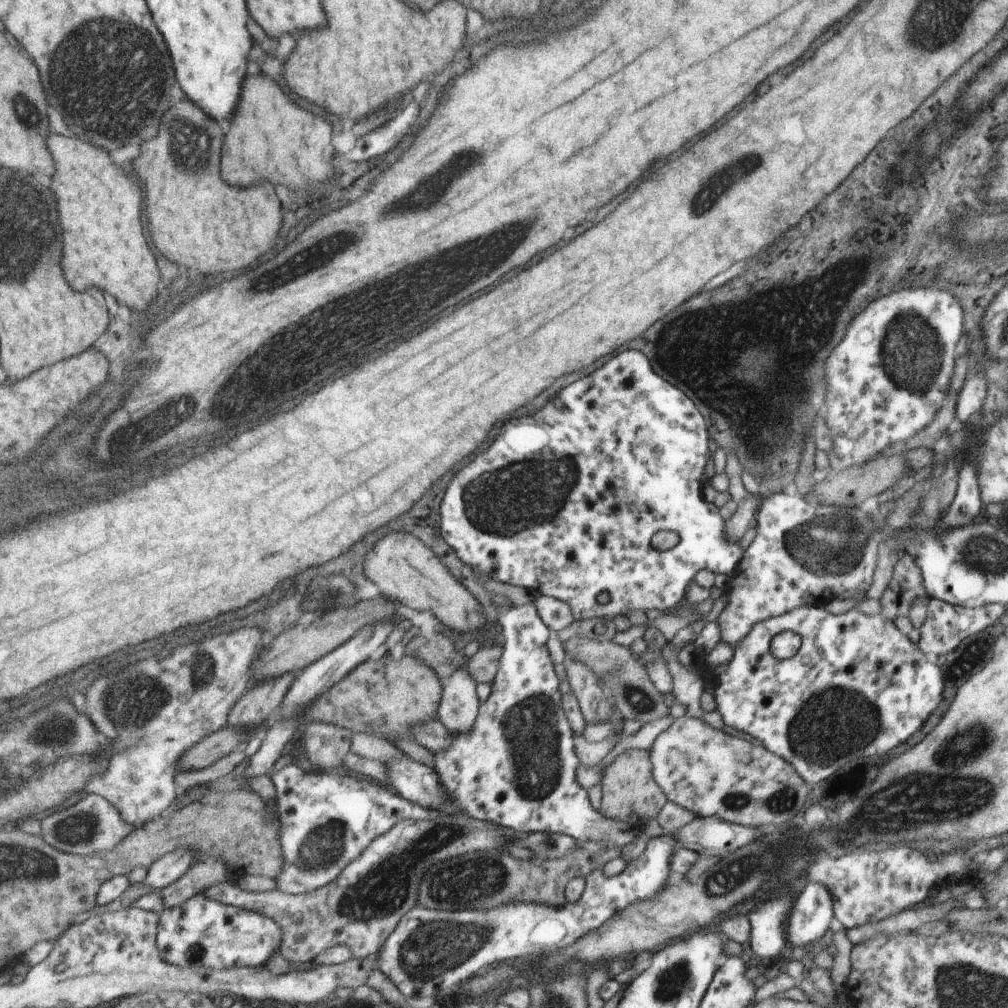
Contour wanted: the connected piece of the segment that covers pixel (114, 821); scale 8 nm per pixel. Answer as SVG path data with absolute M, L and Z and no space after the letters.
M89 794L71 807L42 820L42 836L57 849L67 853L90 856L114 851L136 827L124 820L120 809L109 798Z

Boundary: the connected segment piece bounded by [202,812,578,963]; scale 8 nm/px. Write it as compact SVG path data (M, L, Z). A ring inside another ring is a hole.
M458 812L456 815L436 815L430 819L407 820L398 823L388 832L374 839L369 847L365 848L345 871L342 871L336 882L313 893L291 895L278 889L266 892L247 891L230 882L213 886L202 893L214 900L250 909L277 920L285 932L285 943L281 954L284 954L289 961L310 963L316 961L323 952L328 952L338 945L348 945L353 950L354 959L363 959L376 956L389 936L400 926L401 919L418 905L422 877L435 864L454 858L454 856L490 849L500 849L513 855L530 858L535 862L561 859L577 846L578 842L574 840L574 837L562 833L520 834L494 822L476 820L474 817Z

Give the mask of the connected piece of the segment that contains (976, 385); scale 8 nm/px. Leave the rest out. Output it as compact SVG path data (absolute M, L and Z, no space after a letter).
M976 374L967 384L963 386L956 403L955 418L961 424L968 422L972 415L978 414L984 399L986 398L986 380L982 374Z

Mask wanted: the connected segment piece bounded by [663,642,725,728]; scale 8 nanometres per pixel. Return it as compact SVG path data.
M671 642L665 646L663 652L664 660L673 680L673 693L677 702L684 704L687 708L688 717L703 719L707 724L714 724L714 728L723 728L724 721L720 712L712 710L706 712L701 707L701 696L706 690L706 681L698 672L689 671L682 666L677 659L677 654L672 652L674 647Z

